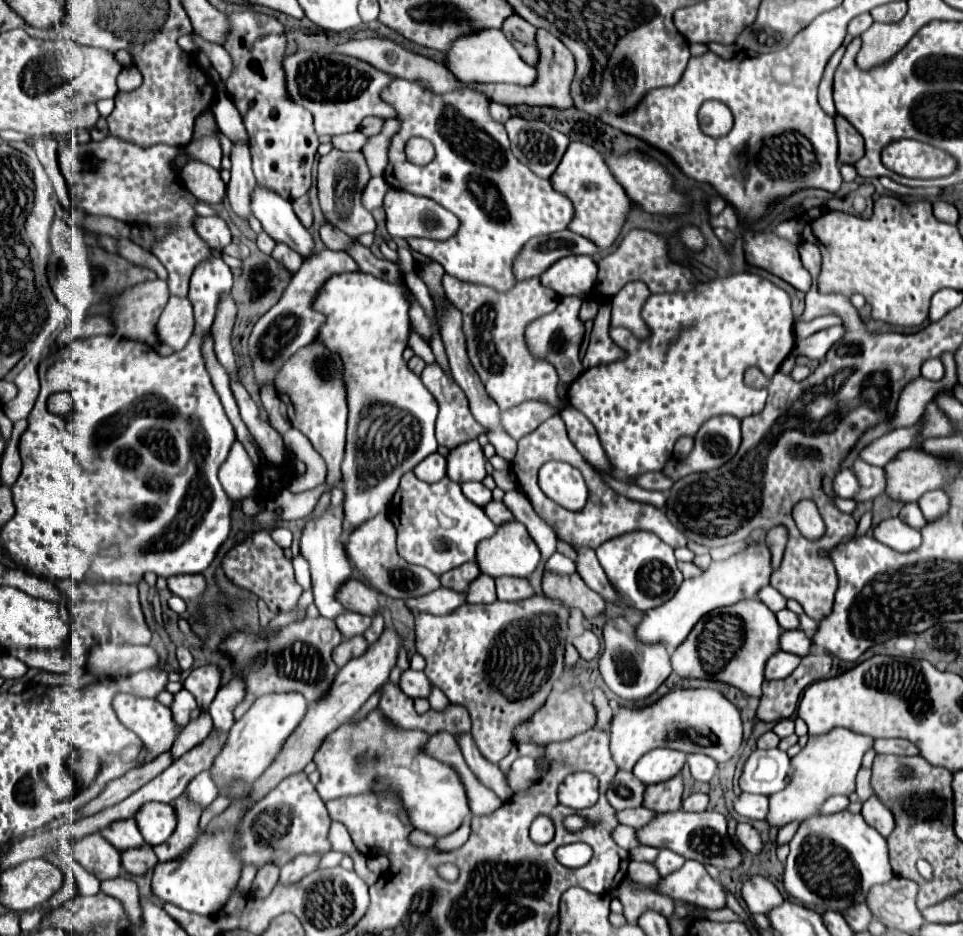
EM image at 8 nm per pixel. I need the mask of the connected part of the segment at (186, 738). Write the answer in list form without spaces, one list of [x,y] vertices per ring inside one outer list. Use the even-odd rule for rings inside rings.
[[[203,712],[197,720],[189,722],[183,732],[177,736],[175,744],[171,746],[171,756],[173,760],[181,758],[185,752],[189,752],[191,748],[195,748],[197,744],[203,744],[203,740],[207,740],[211,732],[211,716],[207,716],[207,712]]]

